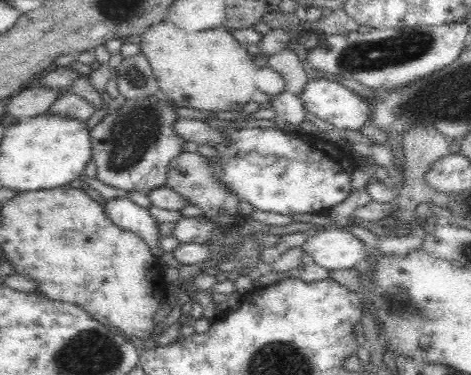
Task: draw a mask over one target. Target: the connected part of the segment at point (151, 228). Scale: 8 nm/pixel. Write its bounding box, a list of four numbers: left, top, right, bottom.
[103,197,164,258]

